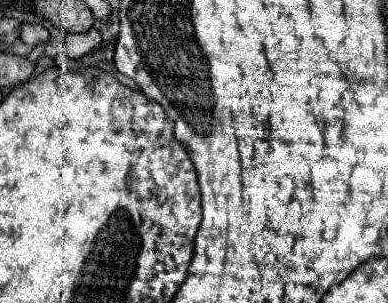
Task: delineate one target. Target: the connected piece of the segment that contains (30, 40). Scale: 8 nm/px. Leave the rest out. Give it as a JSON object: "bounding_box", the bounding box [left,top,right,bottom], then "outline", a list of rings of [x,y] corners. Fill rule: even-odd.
{"bounding_box":[21,24,53,46],"outline":[[[23,24],[21,28],[21,38],[25,44],[29,46],[37,46],[37,44],[47,44],[53,40],[53,34],[43,28],[41,24]]]}

